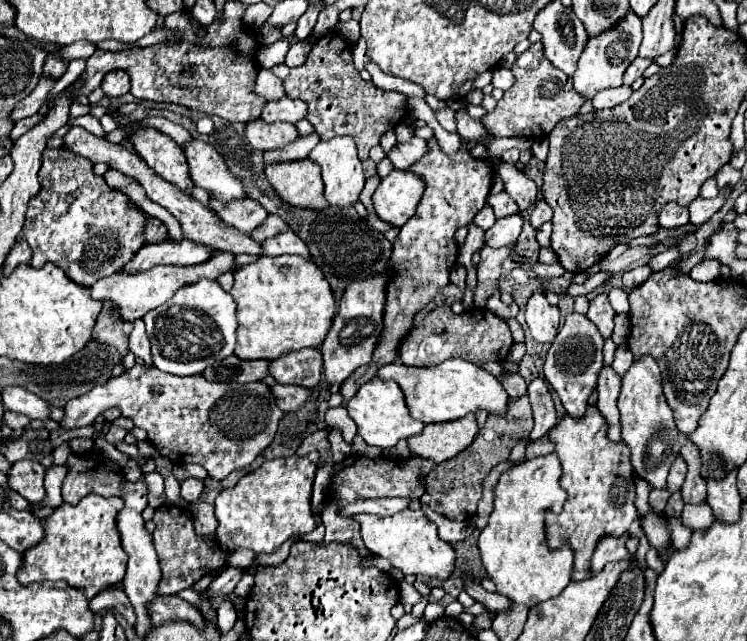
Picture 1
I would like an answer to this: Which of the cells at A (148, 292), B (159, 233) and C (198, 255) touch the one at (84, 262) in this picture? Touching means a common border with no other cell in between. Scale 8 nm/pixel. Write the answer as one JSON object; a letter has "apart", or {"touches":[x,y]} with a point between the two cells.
{"A":{"touches":[105,276]},"B":{"touches":[144,230]},"C":{"touches":[133,256]}}

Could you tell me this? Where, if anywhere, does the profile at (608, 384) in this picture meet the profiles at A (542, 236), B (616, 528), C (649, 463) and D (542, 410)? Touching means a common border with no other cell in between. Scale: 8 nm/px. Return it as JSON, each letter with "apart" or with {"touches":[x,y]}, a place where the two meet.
{"A":"apart","B":{"touches":[607,426]},"C":{"touches":[618,410]},"D":"apart"}

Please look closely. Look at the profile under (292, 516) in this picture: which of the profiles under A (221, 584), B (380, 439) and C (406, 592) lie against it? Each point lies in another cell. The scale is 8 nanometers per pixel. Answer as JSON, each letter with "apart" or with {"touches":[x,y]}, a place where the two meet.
{"A":"apart","B":"apart","C":"apart"}

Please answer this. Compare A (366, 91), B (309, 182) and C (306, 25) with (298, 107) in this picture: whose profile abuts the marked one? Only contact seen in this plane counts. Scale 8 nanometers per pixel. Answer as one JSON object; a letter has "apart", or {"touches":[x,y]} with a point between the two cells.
{"A":{"touches":[302,101]},"B":"apart","C":"apart"}

